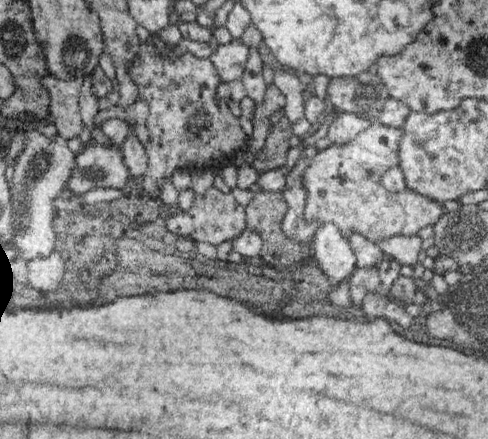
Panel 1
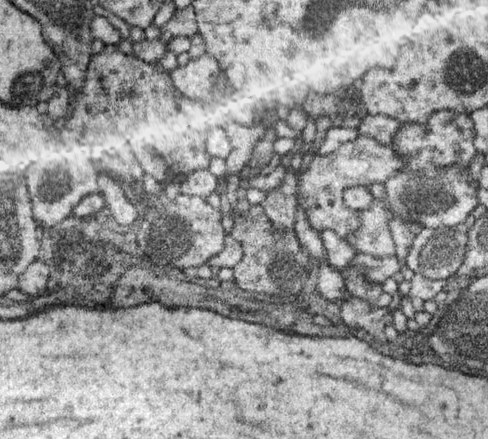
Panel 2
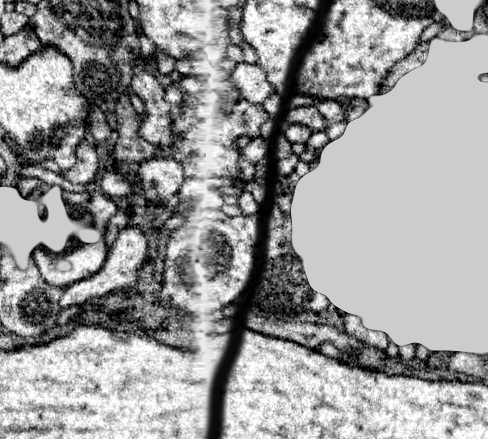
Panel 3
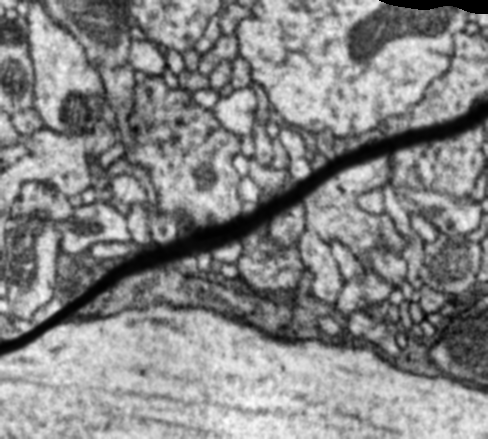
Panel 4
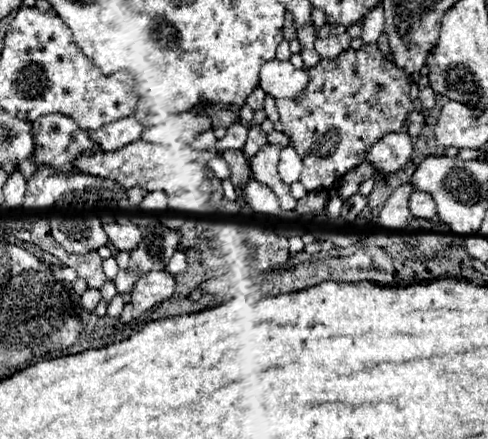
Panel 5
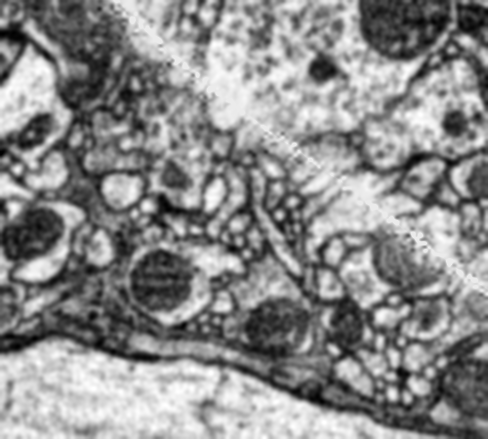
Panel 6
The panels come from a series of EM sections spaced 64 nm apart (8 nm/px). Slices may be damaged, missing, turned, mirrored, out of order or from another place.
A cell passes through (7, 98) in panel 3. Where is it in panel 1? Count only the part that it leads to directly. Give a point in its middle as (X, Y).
(71, 37)

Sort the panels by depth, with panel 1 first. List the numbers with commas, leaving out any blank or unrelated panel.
1, 4, 2, 5, 6, 3

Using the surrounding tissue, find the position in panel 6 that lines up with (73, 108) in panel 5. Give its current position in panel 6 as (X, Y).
(412, 152)

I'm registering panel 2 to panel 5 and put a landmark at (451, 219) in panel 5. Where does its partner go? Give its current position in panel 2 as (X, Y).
(60, 221)

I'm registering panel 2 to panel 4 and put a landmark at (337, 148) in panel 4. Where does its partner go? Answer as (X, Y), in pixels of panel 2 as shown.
(312, 103)

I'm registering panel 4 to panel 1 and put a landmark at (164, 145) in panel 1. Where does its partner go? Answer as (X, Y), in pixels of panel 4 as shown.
(171, 205)

